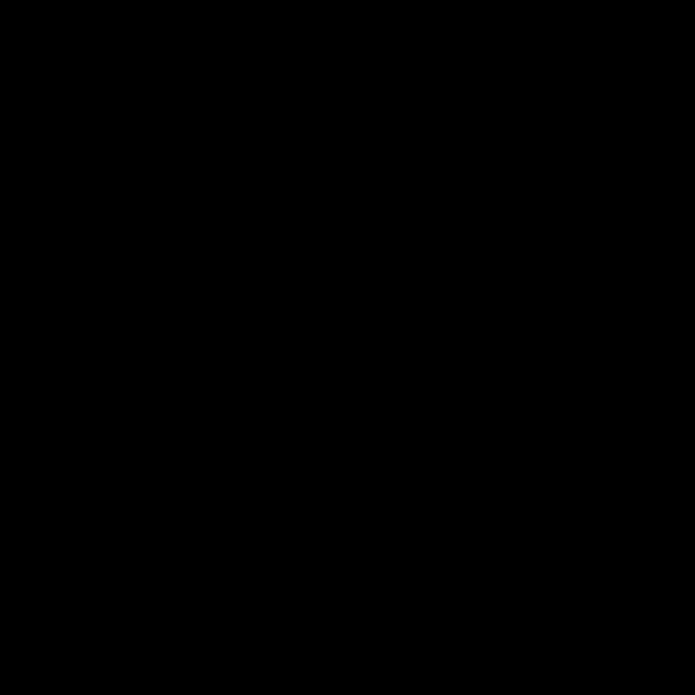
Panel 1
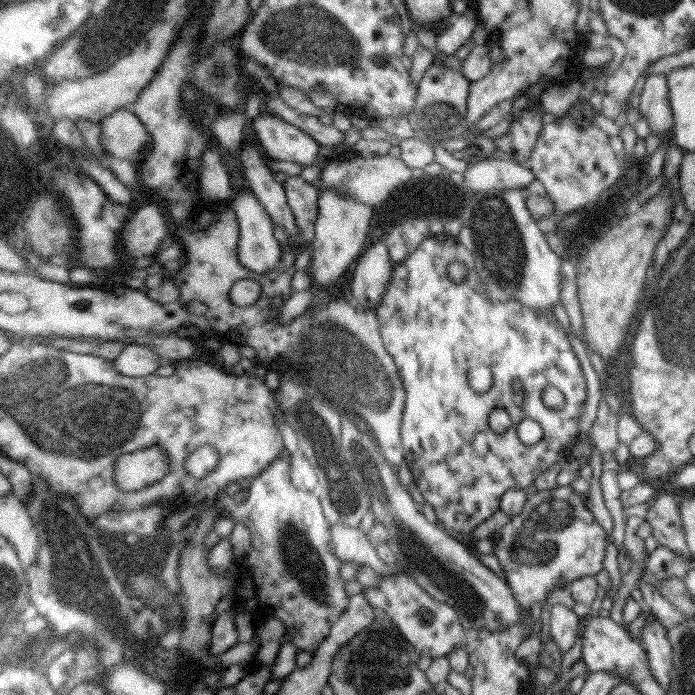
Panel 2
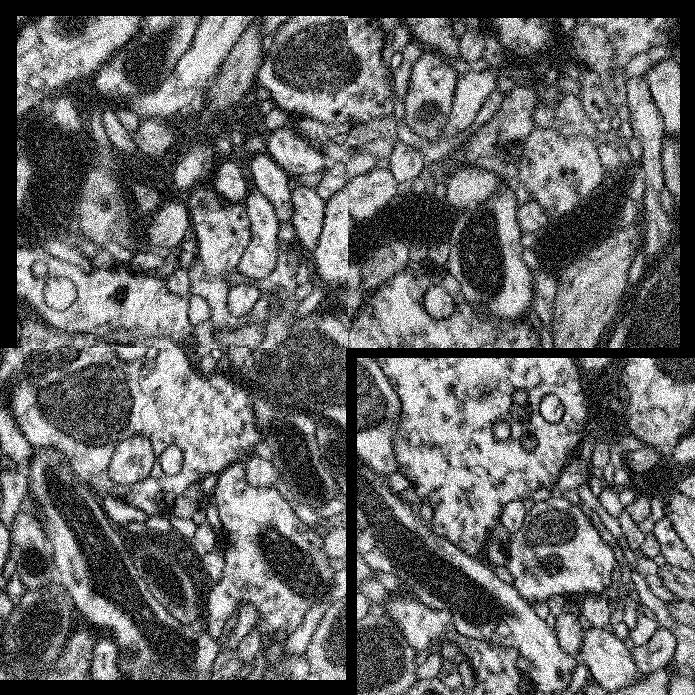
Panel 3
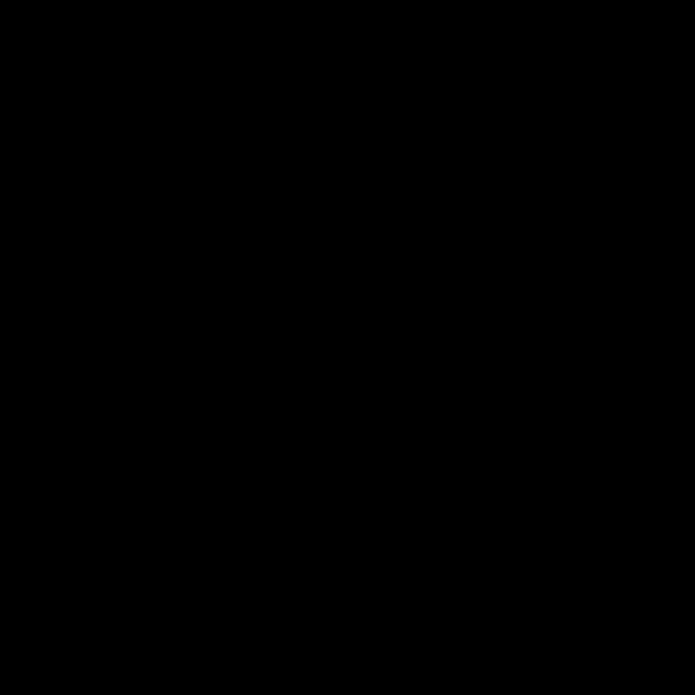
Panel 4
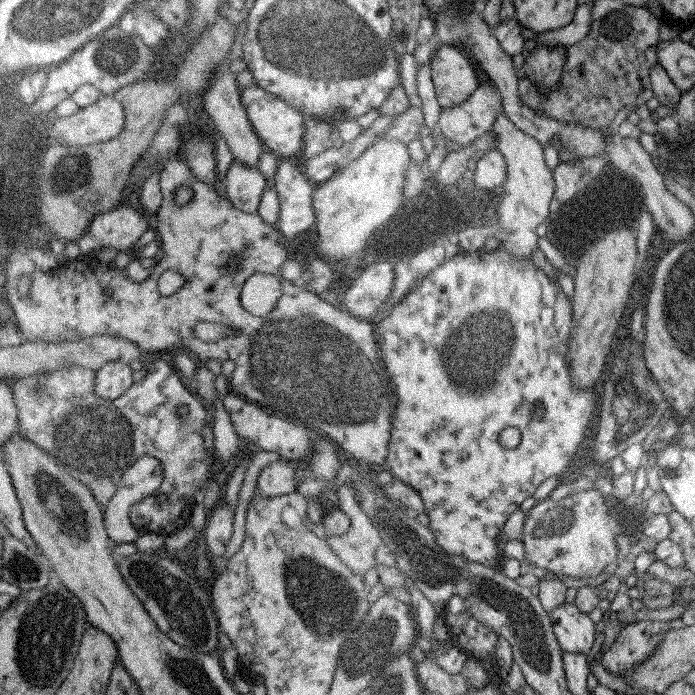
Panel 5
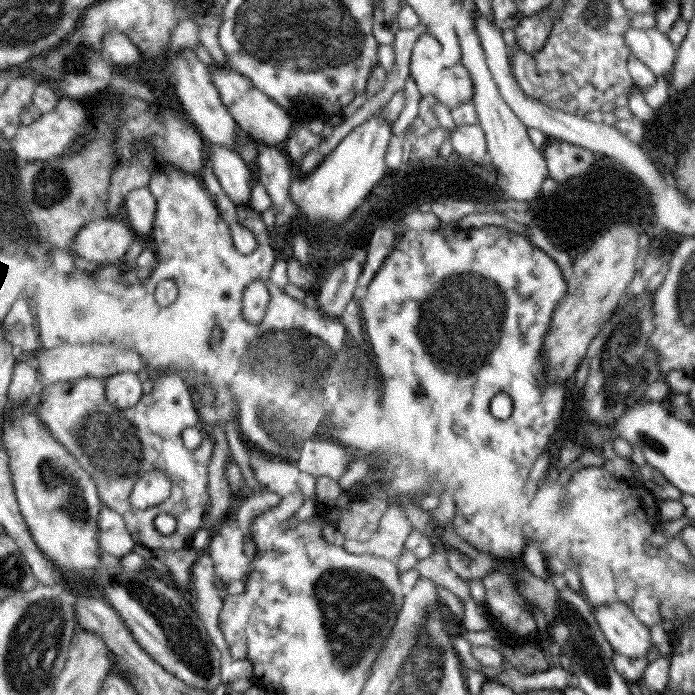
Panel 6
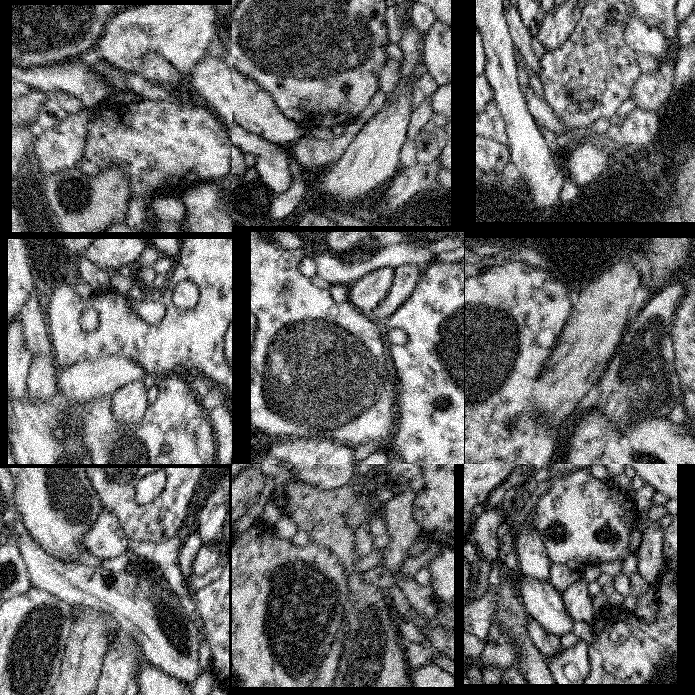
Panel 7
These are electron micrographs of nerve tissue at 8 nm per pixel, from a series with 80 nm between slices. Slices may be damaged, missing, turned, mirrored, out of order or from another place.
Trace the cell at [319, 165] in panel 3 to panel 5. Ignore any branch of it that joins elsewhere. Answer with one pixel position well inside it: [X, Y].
[280, 129]

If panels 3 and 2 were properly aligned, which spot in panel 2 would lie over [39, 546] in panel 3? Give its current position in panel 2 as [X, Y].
[11, 558]

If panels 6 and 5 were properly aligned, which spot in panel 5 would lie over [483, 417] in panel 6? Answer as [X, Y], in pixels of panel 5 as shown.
[489, 448]

